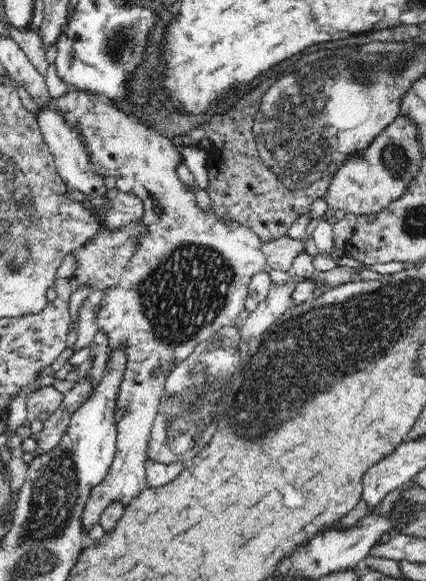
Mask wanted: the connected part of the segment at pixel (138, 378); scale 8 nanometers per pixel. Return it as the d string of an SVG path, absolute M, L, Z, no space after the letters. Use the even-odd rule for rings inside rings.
M73 89L66 96L53 98L50 105L65 116L75 131L79 132L80 129L80 140L83 143L84 139L84 147L97 173L103 177L116 177L119 191L139 198L144 206L142 219L139 220L144 231L137 235L135 253L124 267L119 285L104 294L94 317L95 325L108 339L105 366L108 368L110 355L117 350L125 352L127 361L123 363L123 379L119 381L119 391L115 395L116 409L124 409L121 421L116 423L115 455L107 477L92 488L82 517L82 524L90 530L112 503L121 502L125 509L148 488L146 451L168 373L187 359L201 342L207 341L219 330L229 327L237 331L247 314L245 300L249 295L251 279L256 273L263 272L267 265L262 241L253 230L235 222L233 218L219 218L211 205L207 211L200 209L195 191L179 178L178 166L182 163L182 156L169 138L143 126L137 118L129 117L114 106L103 103L96 93ZM151 195L156 197L161 206L163 217L158 217Z

